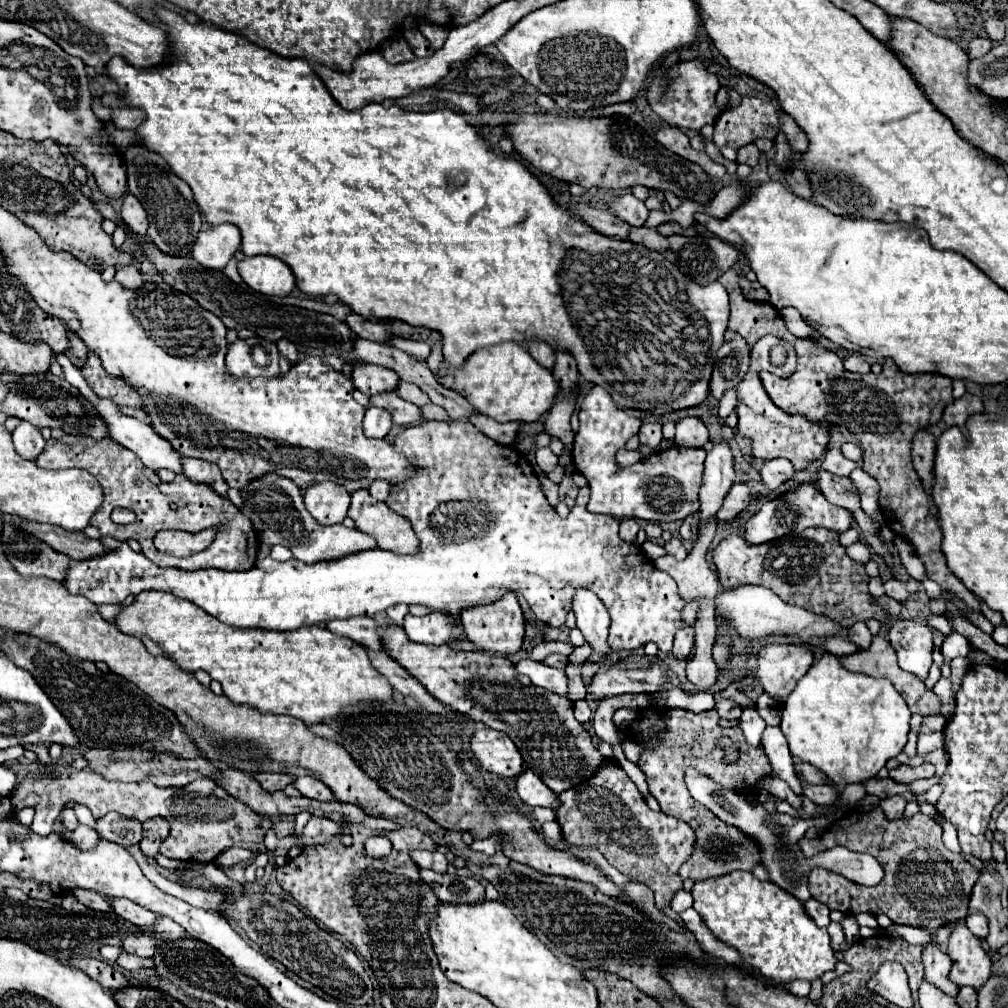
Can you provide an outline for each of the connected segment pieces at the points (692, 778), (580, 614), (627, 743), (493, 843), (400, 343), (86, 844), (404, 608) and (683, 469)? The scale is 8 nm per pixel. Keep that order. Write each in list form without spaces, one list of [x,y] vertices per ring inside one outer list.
[[[687,772],[685,774],[685,782],[687,782],[687,788],[691,792],[691,796],[705,804],[709,810],[713,810],[713,814],[717,814],[721,820],[741,828],[747,836],[753,836],[759,840],[761,848],[763,848],[763,864],[765,868],[769,870],[769,878],[771,882],[775,882],[777,886],[781,886],[783,890],[787,890],[789,894],[793,894],[795,898],[799,898],[801,902],[809,900],[811,898],[811,892],[807,888],[807,878],[809,878],[809,872],[811,872],[811,860],[807,860],[799,846],[797,846],[797,840],[805,834],[805,830],[809,826],[817,826],[817,828],[825,828],[827,824],[833,824],[835,818],[833,816],[819,816],[819,818],[809,818],[809,820],[799,820],[799,818],[793,818],[789,814],[769,814],[765,812],[765,808],[757,802],[749,802],[745,800],[741,794],[733,792],[733,790],[727,790],[727,788],[717,788],[713,780],[709,780],[707,776],[701,776],[697,772]]]
[[[577,588],[573,596],[573,612],[577,616],[577,628],[585,640],[601,654],[609,652],[609,612],[595,592],[589,588]]]
[[[625,740],[622,742],[621,747],[627,759],[631,762],[638,762],[639,756],[644,750],[643,746],[630,740]]]
[[[492,835],[484,840],[474,840],[471,844],[471,848],[476,851],[481,851],[488,856],[493,856],[497,850],[501,849],[499,837],[497,835]]]
[[[393,338],[393,346],[411,354],[413,358],[421,360],[421,362],[427,362],[427,356],[431,352],[431,348],[427,344],[421,344],[421,342],[413,342],[413,340],[401,340],[401,338]]]
[[[77,824],[75,830],[65,830],[63,836],[67,840],[71,840],[77,848],[93,848],[93,844],[97,844],[97,840],[99,840],[97,832],[89,826],[83,826],[83,824]]]
[[[399,604],[399,606],[393,606],[393,608],[389,608],[387,610],[387,616],[395,622],[395,624],[403,624],[403,618],[405,618],[405,614],[409,612],[409,606],[407,604]]]
[[[593,386],[587,396],[583,398],[579,406],[579,430],[575,434],[571,460],[575,468],[587,478],[591,488],[591,500],[587,504],[589,512],[597,514],[609,514],[615,518],[643,518],[651,522],[673,522],[683,520],[687,514],[695,514],[699,510],[699,488],[703,484],[703,462],[705,462],[705,450],[703,448],[687,448],[687,446],[673,446],[667,450],[659,450],[643,460],[639,460],[633,466],[619,466],[615,460],[615,454],[619,448],[625,446],[625,442],[639,432],[641,420],[627,414],[627,410],[619,408],[617,402],[611,398],[611,394],[603,386]]]

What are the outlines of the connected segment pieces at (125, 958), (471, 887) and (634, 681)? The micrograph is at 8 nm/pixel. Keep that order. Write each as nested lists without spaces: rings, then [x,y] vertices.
[[[121,950],[119,958],[117,958],[117,964],[129,972],[133,970],[139,970],[139,968],[151,968],[153,966],[153,958],[139,958],[139,956],[133,956],[133,954],[125,954],[125,950]]]
[[[421,870],[421,876],[443,904],[479,904],[485,900],[483,884],[471,876],[435,874],[429,870]]]
[[[605,664],[605,666],[601,666],[601,670],[597,674],[593,674],[591,684],[587,686],[587,698],[603,700],[603,698],[617,696],[617,694],[653,694],[653,692],[661,690],[663,682],[667,680],[665,672],[667,670],[661,666],[651,666],[651,668],[641,668],[641,670],[621,670],[611,664]]]

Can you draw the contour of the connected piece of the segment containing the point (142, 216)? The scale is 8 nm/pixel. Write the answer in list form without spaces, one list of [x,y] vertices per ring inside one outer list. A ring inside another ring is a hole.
[[[127,192],[127,194],[123,196],[121,218],[123,218],[123,222],[125,222],[133,232],[145,236],[145,232],[147,232],[147,214],[145,214],[141,202],[139,202],[131,192]]]

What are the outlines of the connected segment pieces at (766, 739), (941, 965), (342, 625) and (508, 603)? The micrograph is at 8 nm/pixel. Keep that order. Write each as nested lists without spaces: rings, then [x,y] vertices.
[[[767,726],[763,736],[761,736],[761,746],[763,746],[763,750],[771,762],[775,776],[785,780],[799,794],[801,784],[799,784],[799,778],[795,774],[795,764],[793,764],[789,746],[787,746],[787,740],[785,740],[781,728],[779,726]]]
[[[929,942],[923,950],[923,964],[925,964],[925,978],[933,982],[939,990],[943,990],[949,996],[957,996],[959,988],[949,982],[947,974],[951,970],[951,960],[947,952],[943,952],[935,942]]]
[[[355,616],[355,618],[345,618],[345,620],[331,620],[327,624],[327,630],[331,630],[337,636],[351,638],[367,646],[369,650],[381,650],[381,636],[373,618]]]
[[[507,592],[501,600],[489,604],[489,606],[477,606],[477,608],[465,608],[461,614],[461,626],[465,630],[465,636],[477,644],[481,650],[487,652],[495,652],[495,654],[515,654],[521,644],[523,644],[523,636],[525,636],[525,618],[521,612],[521,606],[515,598],[513,592]]]

